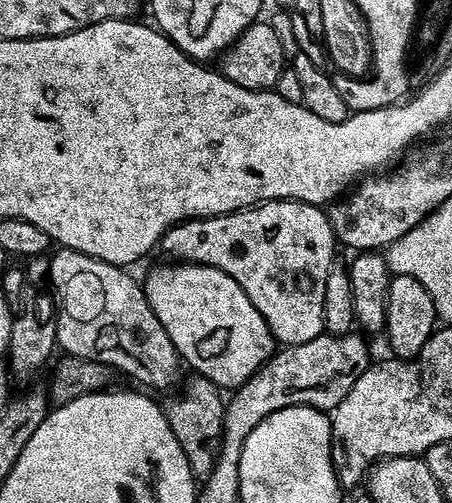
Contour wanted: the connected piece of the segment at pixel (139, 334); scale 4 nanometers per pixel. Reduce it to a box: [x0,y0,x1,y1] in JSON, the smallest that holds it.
[49,247,181,388]

